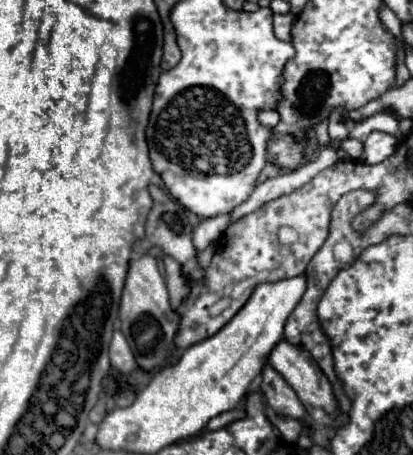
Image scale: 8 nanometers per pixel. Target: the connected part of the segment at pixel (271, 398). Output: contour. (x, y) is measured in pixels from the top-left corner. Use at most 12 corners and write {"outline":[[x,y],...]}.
{"outline":[[268,363],[260,391],[278,415],[304,417],[294,389]]}

